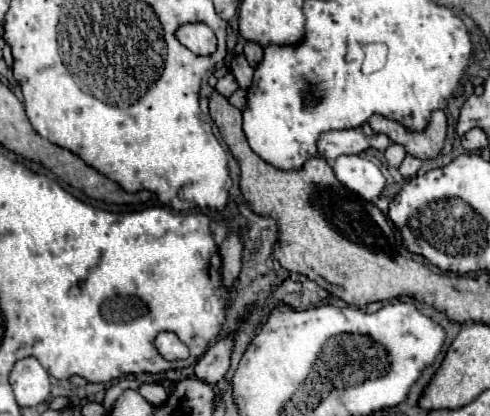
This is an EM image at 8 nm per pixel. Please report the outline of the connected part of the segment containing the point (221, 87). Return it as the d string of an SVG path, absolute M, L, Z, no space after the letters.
M230 72L216 82L216 92L220 92L224 98L228 98L234 90L238 90L238 84L236 84L236 78Z

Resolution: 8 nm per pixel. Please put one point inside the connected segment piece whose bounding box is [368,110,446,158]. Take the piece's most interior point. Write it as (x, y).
(428, 142)

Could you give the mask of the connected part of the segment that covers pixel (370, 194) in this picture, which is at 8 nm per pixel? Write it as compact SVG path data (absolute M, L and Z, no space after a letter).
M338 156L334 174L346 190L362 196L368 202L376 202L386 188L384 174L364 156Z

